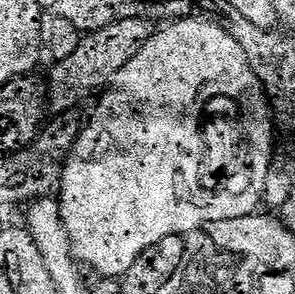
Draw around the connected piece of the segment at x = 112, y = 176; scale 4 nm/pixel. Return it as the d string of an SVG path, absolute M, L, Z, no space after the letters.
M187 18L187 20L177 20L170 28L154 31L153 36L143 46L141 50L121 70L117 72L107 87L100 93L101 101L97 104L97 109L93 112L93 117L88 117L87 123L82 127L78 138L69 149L63 161L61 173L65 176L65 203L61 208L62 224L65 227L67 238L70 240L70 250L73 259L87 267L94 268L101 278L124 277L127 270L151 246L155 246L159 241L165 240L168 236L184 237L185 232L201 230L209 222L218 222L229 218L243 218L244 216L256 213L262 207L263 200L257 197L257 192L265 195L265 187L261 184L261 176L253 176L249 166L245 166L245 156L237 156L237 150L241 146L241 136L237 134L237 128L233 122L221 120L221 124L214 124L213 128L207 128L205 134L197 132L197 128L173 128L177 136L173 136L173 144L169 144L169 108L177 108L177 104L193 104L193 90L195 86L207 82L205 78L217 74L217 62L205 62L205 42L197 40L199 36L199 26L197 18Z

